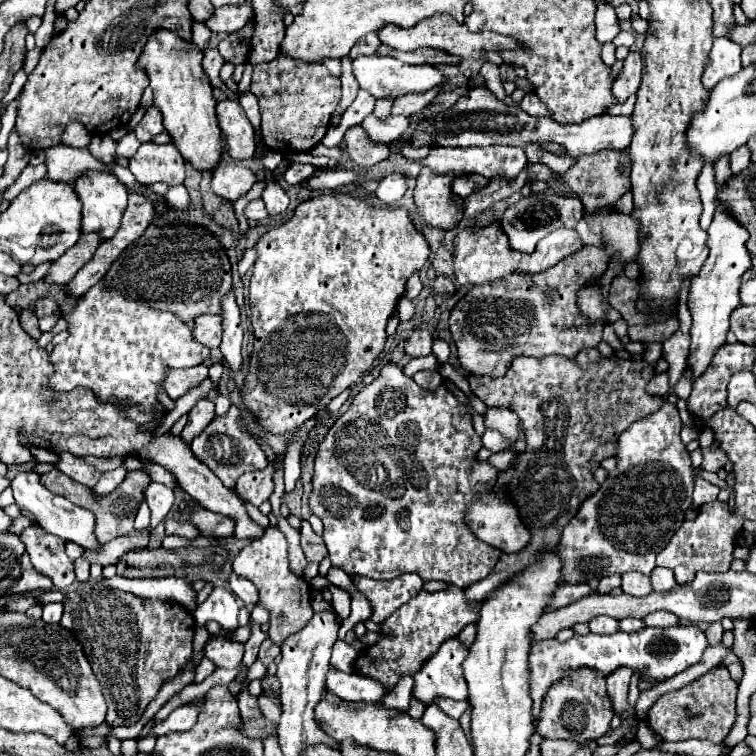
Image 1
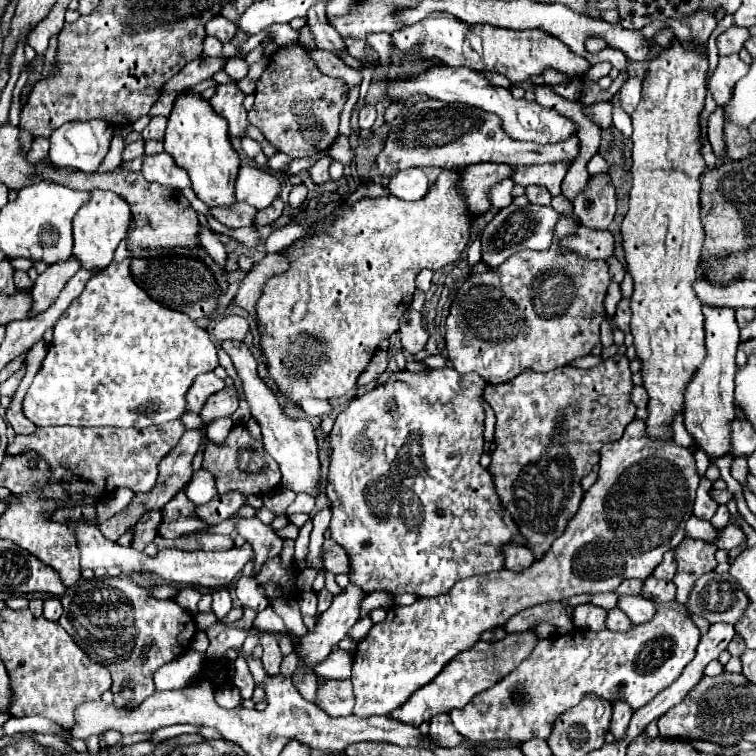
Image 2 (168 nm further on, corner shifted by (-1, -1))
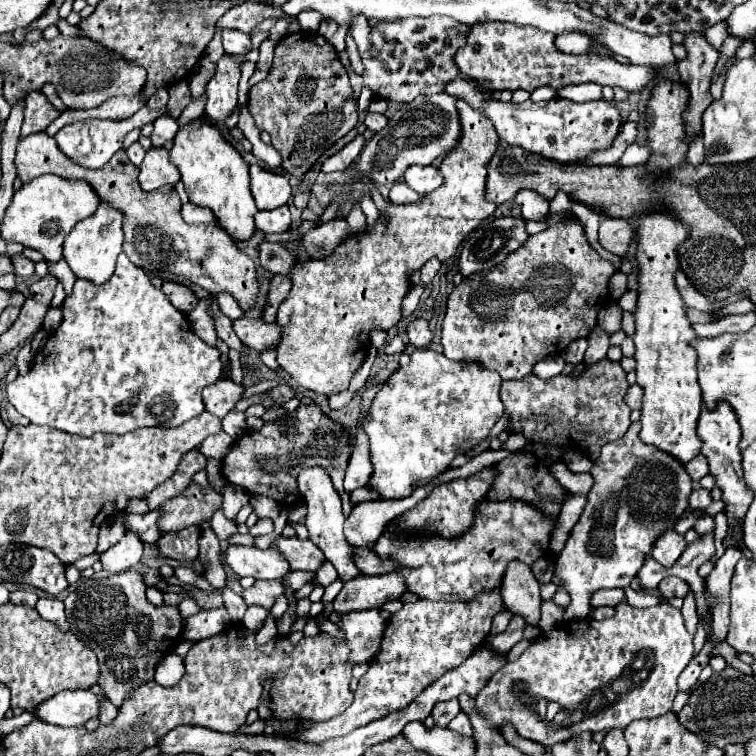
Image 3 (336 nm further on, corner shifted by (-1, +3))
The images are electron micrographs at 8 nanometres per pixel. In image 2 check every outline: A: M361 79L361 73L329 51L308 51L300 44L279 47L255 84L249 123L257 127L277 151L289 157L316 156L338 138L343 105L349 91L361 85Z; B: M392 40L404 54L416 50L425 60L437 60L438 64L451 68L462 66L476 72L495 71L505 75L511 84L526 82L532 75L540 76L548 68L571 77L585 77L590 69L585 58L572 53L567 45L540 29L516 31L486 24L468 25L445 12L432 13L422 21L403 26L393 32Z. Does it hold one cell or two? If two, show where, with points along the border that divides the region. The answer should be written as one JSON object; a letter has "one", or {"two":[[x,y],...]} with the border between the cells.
{"A":{"two":[[309,51],[309,57],[322,72],[329,76],[340,78],[350,89]]},"B":"one"}

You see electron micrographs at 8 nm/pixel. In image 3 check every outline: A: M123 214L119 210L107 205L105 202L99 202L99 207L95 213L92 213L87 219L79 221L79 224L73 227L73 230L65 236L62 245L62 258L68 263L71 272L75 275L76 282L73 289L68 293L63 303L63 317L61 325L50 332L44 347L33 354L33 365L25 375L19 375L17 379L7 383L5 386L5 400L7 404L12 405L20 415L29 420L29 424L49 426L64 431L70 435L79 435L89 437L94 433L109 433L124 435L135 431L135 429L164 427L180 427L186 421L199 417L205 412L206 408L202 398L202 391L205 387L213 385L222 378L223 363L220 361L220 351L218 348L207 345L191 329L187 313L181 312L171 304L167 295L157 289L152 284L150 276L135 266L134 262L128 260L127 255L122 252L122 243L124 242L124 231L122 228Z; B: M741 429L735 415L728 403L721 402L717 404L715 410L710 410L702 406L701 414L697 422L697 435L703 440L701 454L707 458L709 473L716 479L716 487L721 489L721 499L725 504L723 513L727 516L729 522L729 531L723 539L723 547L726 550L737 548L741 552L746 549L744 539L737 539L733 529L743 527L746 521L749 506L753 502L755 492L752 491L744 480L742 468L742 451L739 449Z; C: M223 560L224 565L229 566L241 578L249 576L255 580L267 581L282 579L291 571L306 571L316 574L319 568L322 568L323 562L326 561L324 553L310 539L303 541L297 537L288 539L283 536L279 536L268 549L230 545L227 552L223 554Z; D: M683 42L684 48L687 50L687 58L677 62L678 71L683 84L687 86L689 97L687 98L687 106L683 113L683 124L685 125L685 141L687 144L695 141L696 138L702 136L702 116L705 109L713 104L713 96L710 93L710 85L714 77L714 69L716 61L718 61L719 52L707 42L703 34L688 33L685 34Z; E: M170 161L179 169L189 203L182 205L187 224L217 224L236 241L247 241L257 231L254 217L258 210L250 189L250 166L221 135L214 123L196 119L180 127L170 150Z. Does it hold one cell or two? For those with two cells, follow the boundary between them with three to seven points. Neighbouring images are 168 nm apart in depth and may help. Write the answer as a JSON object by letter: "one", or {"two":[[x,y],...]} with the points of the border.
{"A":{"two":[[122,252],[116,259],[114,271],[105,282],[95,284],[82,278],[76,280]]},"B":"one","C":{"two":[[274,544],[278,546],[279,551],[286,558],[292,570]]},"D":"one","E":{"two":[[189,202],[208,208],[213,214],[216,223]]}}

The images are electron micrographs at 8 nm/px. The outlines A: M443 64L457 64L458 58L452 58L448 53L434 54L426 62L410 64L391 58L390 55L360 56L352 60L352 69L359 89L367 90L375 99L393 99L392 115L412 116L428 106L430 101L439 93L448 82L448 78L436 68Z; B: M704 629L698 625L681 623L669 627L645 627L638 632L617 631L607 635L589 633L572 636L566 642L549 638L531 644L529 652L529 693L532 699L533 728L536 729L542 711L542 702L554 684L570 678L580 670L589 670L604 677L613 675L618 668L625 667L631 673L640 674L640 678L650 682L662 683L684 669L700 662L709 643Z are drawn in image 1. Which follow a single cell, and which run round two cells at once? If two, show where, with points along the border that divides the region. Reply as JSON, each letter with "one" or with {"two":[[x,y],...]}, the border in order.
{"A":{"two":[[441,88],[437,86],[424,92],[405,93],[393,99]]},"B":"one"}

